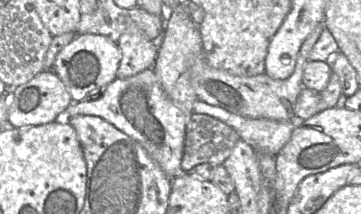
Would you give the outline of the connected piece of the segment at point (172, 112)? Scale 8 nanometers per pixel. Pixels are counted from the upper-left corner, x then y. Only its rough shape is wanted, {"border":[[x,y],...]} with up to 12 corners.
{"border":[[153,68],[115,78],[57,121],[98,116],[137,141],[171,179],[189,115]]}

